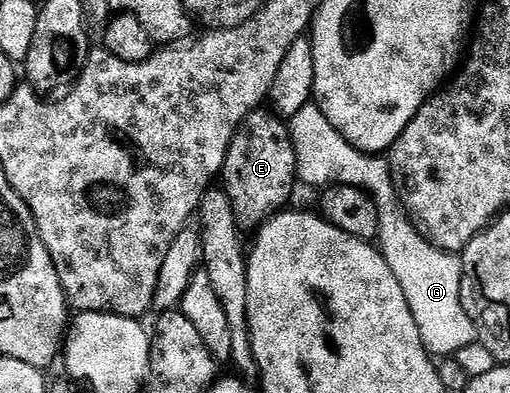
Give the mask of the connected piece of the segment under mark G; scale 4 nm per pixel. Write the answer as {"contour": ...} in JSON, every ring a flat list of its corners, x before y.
{"contour":[[316,103,302,107,296,115,288,118,287,124,295,147,300,184,302,181,305,185,320,187,350,185,368,191,377,202,381,224,379,248,395,279,399,279,403,295,407,295,411,315,415,315,415,327,419,327,419,335,430,354,444,359,474,344,478,340,477,328,461,302,461,258,438,249,426,237,422,237,420,230,403,212,393,187,388,160,363,153,349,144,349,140,337,132,335,126,323,115,321,106]]}

